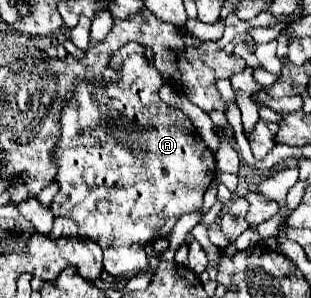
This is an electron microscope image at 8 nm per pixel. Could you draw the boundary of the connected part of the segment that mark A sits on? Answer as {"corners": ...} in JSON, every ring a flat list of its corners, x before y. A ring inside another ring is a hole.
{"corners":[[127,42,117,54,113,54,109,68,119,72,119,78,113,82,81,82,73,94,73,102,61,112,61,138,53,150,53,162,57,166,57,186,59,194,53,198,49,210,55,218,71,218,79,226,79,236,97,242,103,250,103,270,113,278,123,278,147,270,147,252,145,246,151,240,165,238,171,234,179,216,197,212,203,206,203,194,215,178,215,156,203,144,201,136,193,128,191,120,173,106,167,106,159,98,161,74,155,66,145,62,145,48,137,42],[109,118,129,118,137,122,145,134,141,142,147,146,143,150,129,150,121,146,105,126]]}

